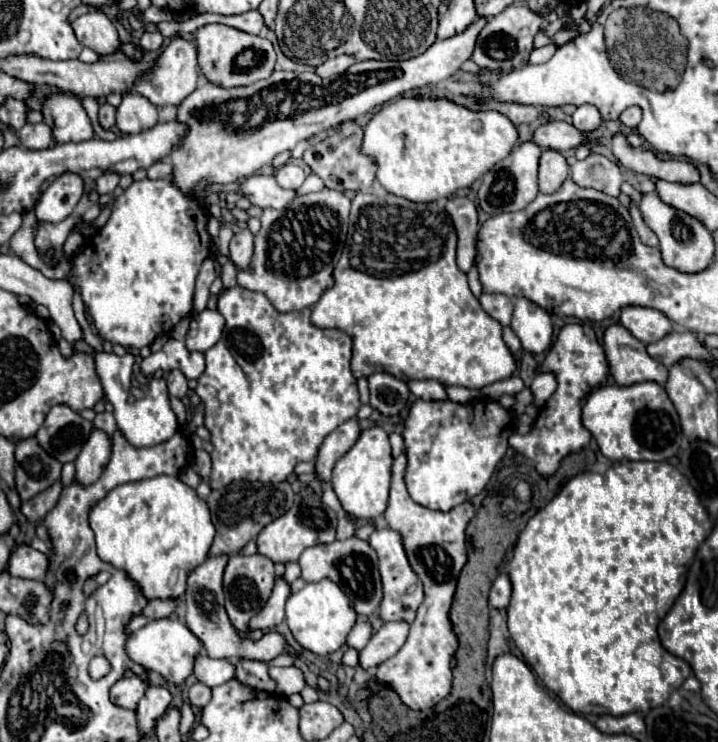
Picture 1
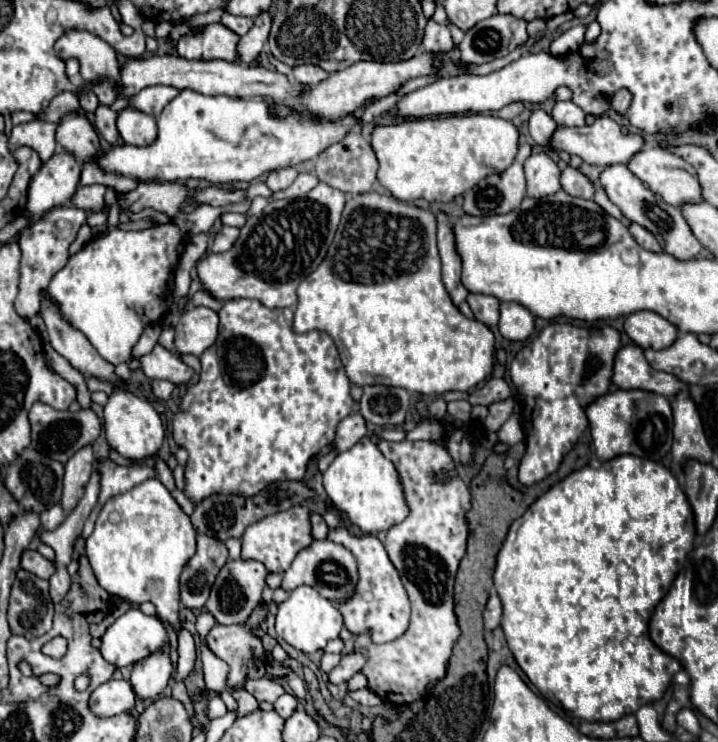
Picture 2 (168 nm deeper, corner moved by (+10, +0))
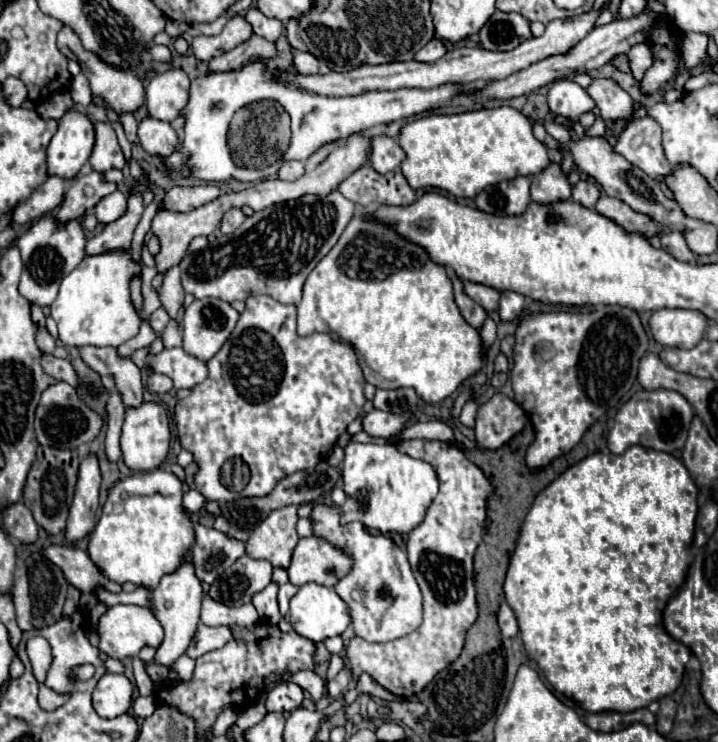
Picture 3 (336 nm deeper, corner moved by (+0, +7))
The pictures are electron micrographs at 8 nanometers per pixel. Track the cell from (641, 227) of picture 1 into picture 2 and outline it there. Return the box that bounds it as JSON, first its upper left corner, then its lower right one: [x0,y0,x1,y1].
[629,223,663,251]

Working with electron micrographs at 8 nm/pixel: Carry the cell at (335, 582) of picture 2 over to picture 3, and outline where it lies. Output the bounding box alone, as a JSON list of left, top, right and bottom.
[287,536,351,588]

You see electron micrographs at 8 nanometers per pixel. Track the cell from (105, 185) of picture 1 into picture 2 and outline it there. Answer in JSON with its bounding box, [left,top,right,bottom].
[73,183,109,211]

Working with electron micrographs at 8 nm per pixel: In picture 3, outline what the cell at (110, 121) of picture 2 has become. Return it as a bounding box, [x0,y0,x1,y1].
[121,114,139,144]

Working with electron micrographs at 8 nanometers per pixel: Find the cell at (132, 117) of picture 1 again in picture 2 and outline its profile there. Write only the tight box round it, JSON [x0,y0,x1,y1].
[117,107,157,145]

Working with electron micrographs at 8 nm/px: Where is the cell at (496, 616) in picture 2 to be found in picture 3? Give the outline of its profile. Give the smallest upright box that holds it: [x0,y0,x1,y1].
[499,604,519,638]

